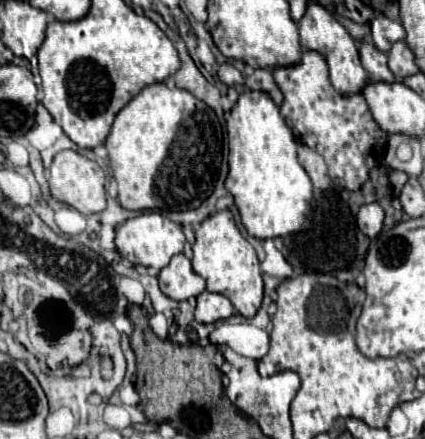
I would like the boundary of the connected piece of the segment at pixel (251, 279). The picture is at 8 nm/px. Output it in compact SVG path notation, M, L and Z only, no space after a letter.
M221 210L205 218L195 232L197 240L193 244L193 270L207 282L207 290L227 294L233 308L241 316L255 316L263 300L263 272L255 254L255 248L239 232L233 214Z

